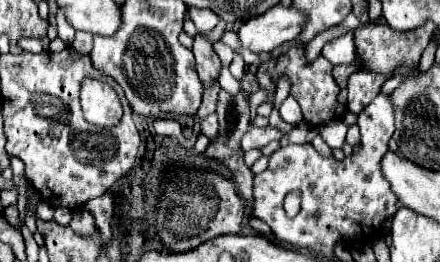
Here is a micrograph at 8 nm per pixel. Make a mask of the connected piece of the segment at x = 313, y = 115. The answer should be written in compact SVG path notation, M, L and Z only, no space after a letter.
M320 56L310 66L306 66L306 72L300 74L304 78L290 78L290 94L298 100L304 120L310 124L320 124L332 118L340 118L344 108L336 100L340 86L334 82L332 64Z

